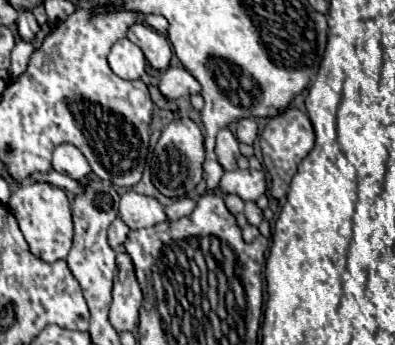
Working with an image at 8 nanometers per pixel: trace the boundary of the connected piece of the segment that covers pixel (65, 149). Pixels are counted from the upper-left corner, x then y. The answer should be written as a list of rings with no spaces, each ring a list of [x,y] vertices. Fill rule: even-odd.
[[[60,144],[54,150],[52,168],[60,174],[68,174],[74,180],[84,180],[92,172],[86,158],[82,158],[82,152],[72,144]]]

